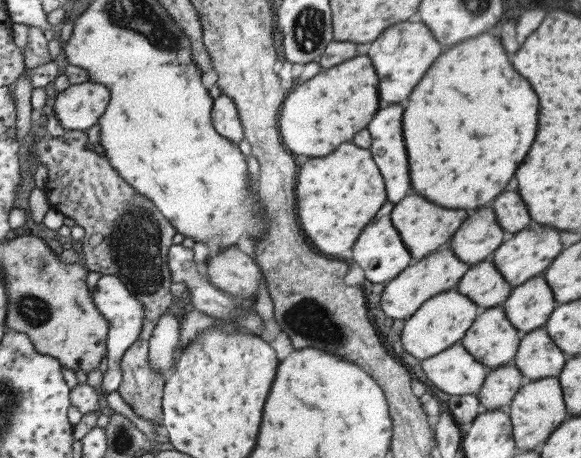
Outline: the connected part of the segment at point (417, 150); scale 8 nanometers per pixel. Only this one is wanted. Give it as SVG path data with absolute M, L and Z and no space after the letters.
M485 31L461 41L459 45L453 45L447 51L443 49L435 58L431 69L427 69L427 73L421 77L419 85L415 85L415 89L409 93L409 103L407 103L403 117L401 117L401 129L403 129L403 143L405 143L405 151L407 151L407 161L409 161L411 192L419 193L419 196L425 197L427 201L431 201L439 207L445 207L445 209L477 209L477 207L483 207L485 203L493 201L505 189L505 185L513 177L517 165L523 161L523 157L535 137L535 131L537 131L537 97L531 91L529 83L511 69L499 39Z

